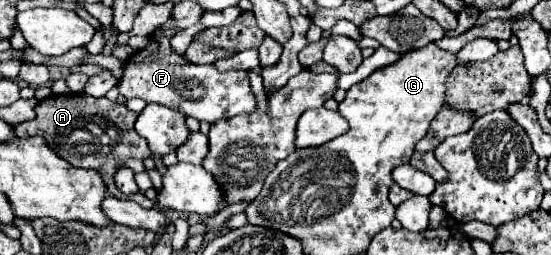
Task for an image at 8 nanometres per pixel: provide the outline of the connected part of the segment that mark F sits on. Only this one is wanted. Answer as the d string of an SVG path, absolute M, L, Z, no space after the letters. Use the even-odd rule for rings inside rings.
M167 20L157 34L149 36L145 48L131 54L125 62L125 74L117 84L117 90L125 98L143 98L145 102L161 104L171 110L179 110L185 116L193 116L197 120L215 122L221 118L231 118L235 114L251 112L255 108L255 96L251 92L247 72L229 70L219 72L213 64L197 66L189 62L185 56L171 50L169 40L177 34L175 22Z

